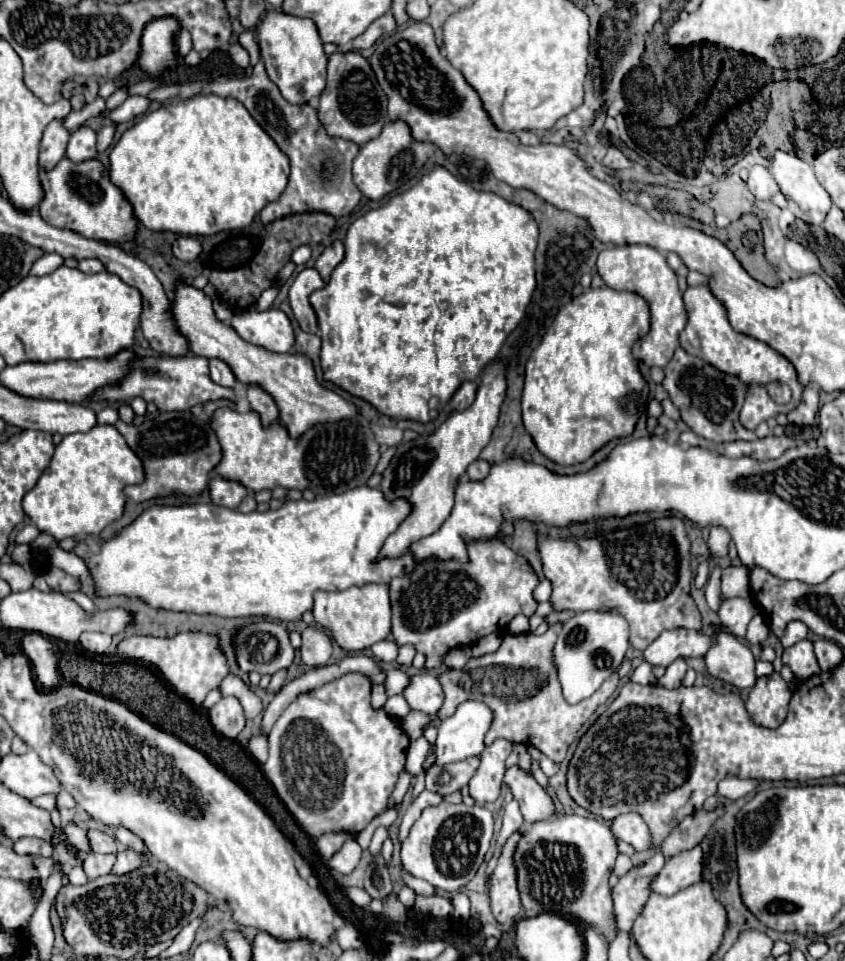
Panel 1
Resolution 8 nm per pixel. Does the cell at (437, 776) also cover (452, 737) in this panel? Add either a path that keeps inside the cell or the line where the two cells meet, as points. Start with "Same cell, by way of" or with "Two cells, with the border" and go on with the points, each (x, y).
Two cells, with the border (435, 764), (444, 767), (445, 765), (456, 763), (457, 761), (464, 761), (469, 757), (480, 756)

